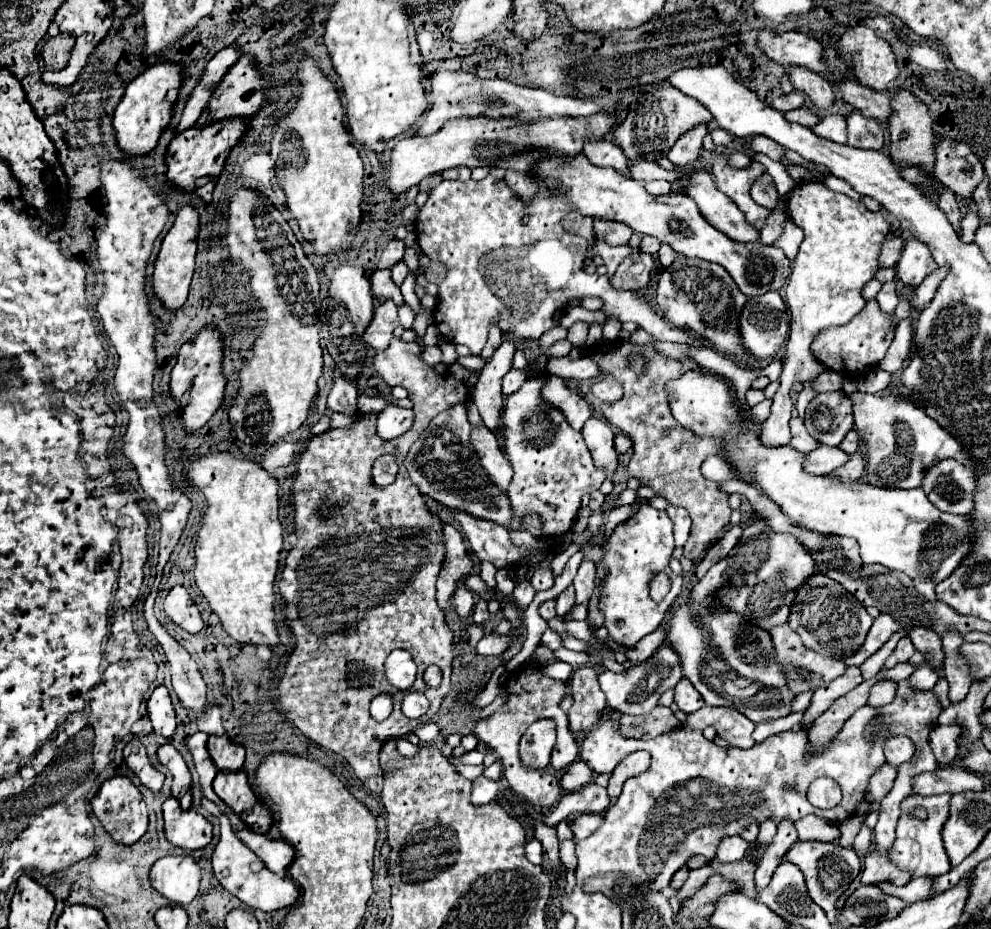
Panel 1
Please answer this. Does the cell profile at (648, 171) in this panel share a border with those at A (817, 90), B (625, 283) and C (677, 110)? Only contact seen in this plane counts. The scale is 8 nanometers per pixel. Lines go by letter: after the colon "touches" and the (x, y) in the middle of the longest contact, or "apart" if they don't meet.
A: apart
B: apart
C: touches (638, 157)

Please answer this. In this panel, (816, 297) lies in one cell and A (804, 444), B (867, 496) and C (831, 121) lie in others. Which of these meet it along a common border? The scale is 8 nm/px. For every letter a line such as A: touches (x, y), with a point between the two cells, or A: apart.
A: touches (789, 431)
B: touches (767, 444)
C: apart

